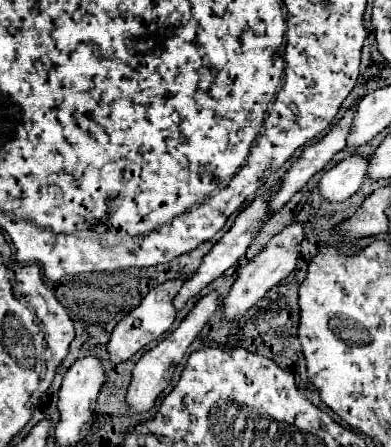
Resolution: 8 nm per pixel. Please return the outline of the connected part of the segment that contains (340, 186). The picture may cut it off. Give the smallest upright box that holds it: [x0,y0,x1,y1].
[320,153,370,201]

